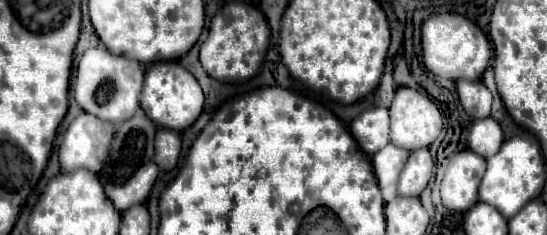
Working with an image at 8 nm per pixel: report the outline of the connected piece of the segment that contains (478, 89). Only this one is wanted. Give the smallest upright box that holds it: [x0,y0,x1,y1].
[457,81,491,119]

